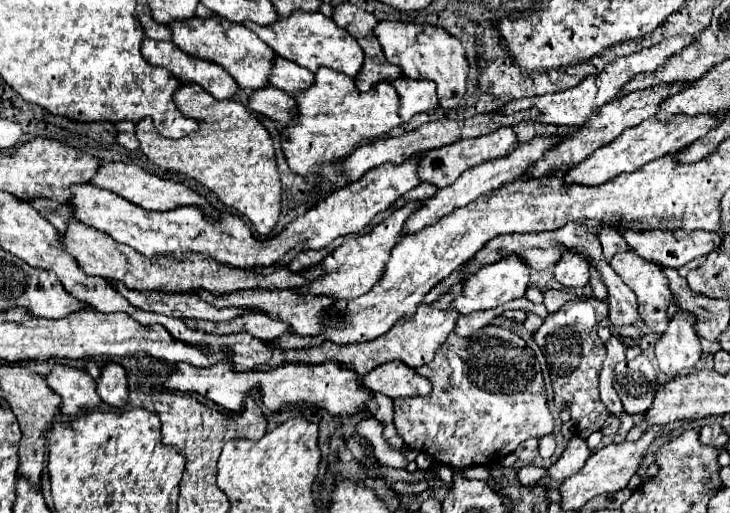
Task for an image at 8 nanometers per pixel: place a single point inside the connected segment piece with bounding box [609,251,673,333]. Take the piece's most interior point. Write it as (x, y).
(646, 279)

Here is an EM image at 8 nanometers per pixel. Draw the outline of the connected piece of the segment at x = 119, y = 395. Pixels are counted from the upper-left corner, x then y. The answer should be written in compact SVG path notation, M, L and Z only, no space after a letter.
M107 361L101 367L101 375L97 379L97 393L111 407L125 407L127 405L127 399L129 399L127 373L119 363Z

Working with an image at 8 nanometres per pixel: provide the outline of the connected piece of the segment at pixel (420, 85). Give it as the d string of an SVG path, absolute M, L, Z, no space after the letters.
M393 79L389 81L397 93L399 93L399 117L403 121L409 121L413 115L431 111L439 107L437 95L435 95L435 83L427 79Z

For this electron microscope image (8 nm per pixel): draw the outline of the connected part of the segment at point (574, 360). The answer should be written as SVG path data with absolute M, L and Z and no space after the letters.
M595 297L591 299L571 299L557 313L551 313L543 325L533 335L535 343L545 355L553 399L557 407L569 407L571 419L577 423L577 431L581 437L587 437L601 429L605 419L609 417L605 405L599 399L599 371L605 361L605 345L597 335L599 321L607 319L609 307L605 301Z

